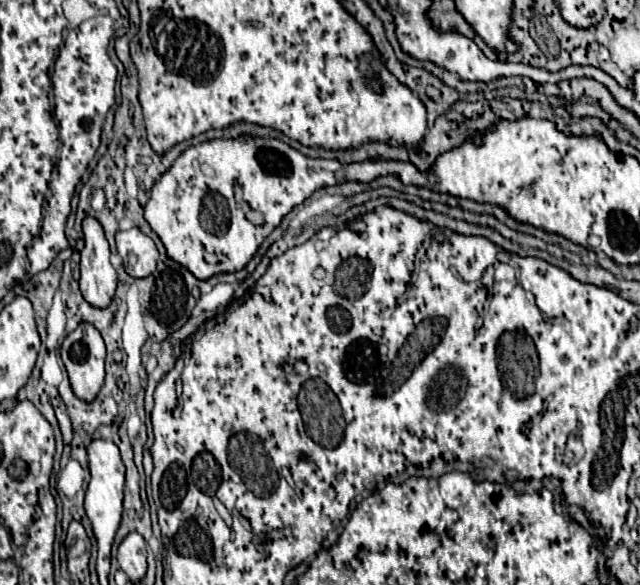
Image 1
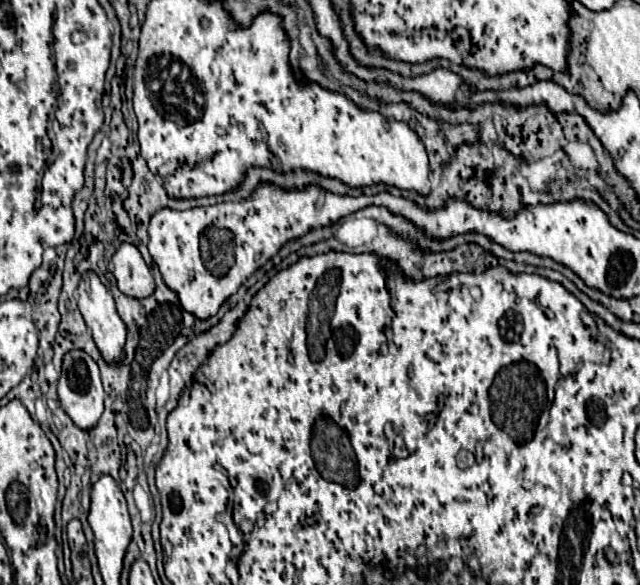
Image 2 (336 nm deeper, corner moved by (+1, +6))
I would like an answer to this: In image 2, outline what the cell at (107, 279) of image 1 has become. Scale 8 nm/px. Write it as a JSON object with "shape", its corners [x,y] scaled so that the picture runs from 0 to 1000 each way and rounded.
{"shape":[[[134,465],[125,479],[125,489],[122,489],[122,526],[131,540],[131,550],[134,557],[141,561],[144,568],[144,578],[150,585],[150,595],[156,598],[159,612],[169,619],[169,622],[181,622],[181,619],[191,619],[197,612],[194,605],[194,588],[197,588],[197,557],[194,550],[188,547],[184,533],[181,533],[181,523],[178,523],[178,513],[175,513],[175,503],[169,499],[169,492],[156,482],[153,468],[147,465]]]}

